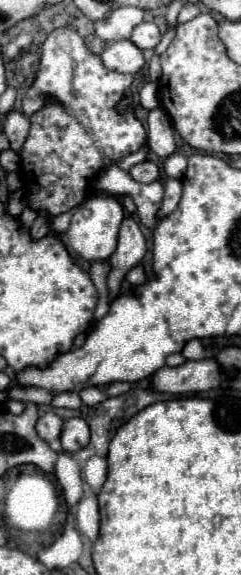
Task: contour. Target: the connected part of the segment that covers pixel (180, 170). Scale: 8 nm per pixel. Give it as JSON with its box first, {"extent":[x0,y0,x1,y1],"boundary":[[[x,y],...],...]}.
{"extent":[165,154,187,178],"boundary":[[[171,154],[167,160],[165,160],[165,174],[169,178],[181,178],[185,174],[185,168],[187,168],[187,158],[181,156],[181,154]]]}

